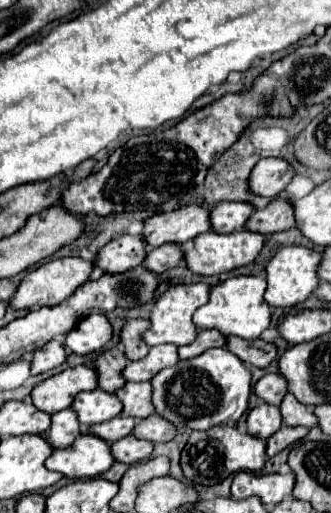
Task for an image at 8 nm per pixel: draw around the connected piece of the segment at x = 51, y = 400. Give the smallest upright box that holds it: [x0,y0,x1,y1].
[32,366,98,414]

